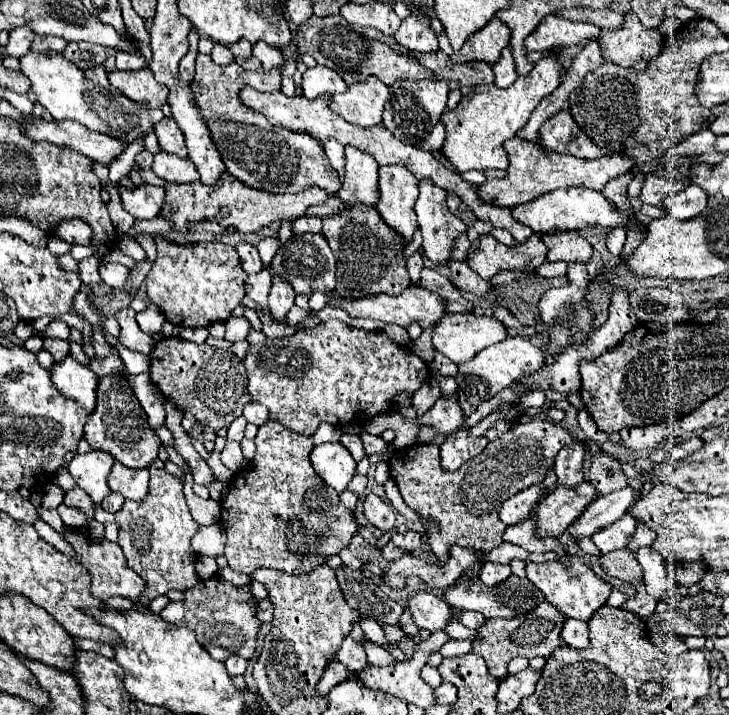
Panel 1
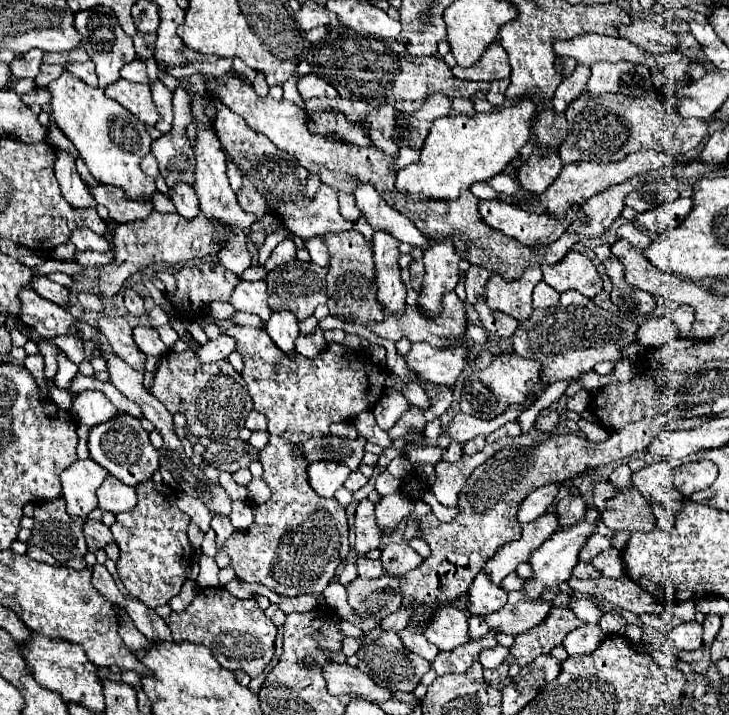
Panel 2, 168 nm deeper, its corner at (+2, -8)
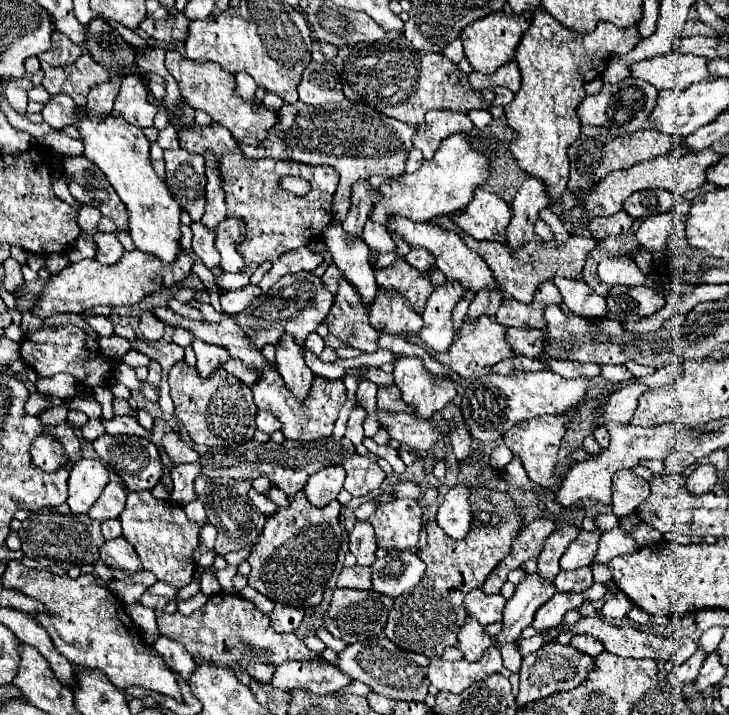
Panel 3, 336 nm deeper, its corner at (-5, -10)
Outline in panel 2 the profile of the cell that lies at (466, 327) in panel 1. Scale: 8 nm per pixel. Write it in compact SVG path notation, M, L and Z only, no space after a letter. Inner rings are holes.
M413 343L411 351L405 355L405 363L415 375L433 385L455 385L455 379L467 363L467 351L461 347L455 349L433 349L427 343Z

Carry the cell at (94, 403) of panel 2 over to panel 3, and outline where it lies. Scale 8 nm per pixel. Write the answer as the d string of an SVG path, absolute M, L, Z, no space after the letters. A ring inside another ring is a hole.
M114 415L112 419L102 419L102 425L106 429L106 433L110 435L138 435L138 437L150 437L150 433L138 423L136 417L120 417L120 415Z

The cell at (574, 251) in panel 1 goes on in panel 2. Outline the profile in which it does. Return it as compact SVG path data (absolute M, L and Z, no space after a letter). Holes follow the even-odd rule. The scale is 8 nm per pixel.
M569 251L561 263L541 265L541 269L543 269L543 281L551 285L557 293L573 289L593 299L603 289L603 281L595 265L589 261L589 257L575 251Z

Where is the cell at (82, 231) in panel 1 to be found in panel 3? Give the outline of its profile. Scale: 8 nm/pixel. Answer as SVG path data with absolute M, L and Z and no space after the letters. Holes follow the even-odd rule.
M96 233L94 243L96 243L96 259L100 263L116 263L116 259L120 259L120 255L124 253L114 233Z

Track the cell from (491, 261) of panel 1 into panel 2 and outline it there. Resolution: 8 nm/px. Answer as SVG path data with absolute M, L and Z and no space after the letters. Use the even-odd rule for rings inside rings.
M537 263L529 265L519 281L503 281L497 275L491 275L487 283L487 305L493 311L511 315L517 321L529 319L533 313L531 291L541 281L541 267Z

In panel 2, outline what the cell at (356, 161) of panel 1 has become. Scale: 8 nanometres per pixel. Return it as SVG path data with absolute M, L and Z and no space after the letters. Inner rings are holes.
M359 183L355 189L355 199L357 199L357 207L363 211L367 223L373 229L385 231L391 237L397 237L397 241L409 243L421 251L429 247L429 239L413 225L413 221L409 221L409 217L389 207L383 201L383 197L377 193L377 189L373 189L373 185Z

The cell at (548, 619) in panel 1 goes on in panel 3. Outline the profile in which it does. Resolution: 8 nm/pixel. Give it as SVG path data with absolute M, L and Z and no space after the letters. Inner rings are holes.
M582 617L576 625L570 625L570 627L558 625L558 627L554 627L554 629L550 629L550 631L544 633L544 641L546 643L556 641L558 635L564 633L564 631L568 631L572 635L582 635L582 633L584 635L592 635L594 639L598 639L604 645L606 651L610 651L610 653L614 653L618 657L634 657L634 659L646 659L646 657L650 657L650 659L656 659L656 661L668 661L676 653L676 649L678 649L678 645L674 645L674 643L670 643L670 641L666 641L666 639L662 639L658 635L644 633L644 631L638 631L638 629L632 629L632 627L614 627L614 625L604 623L598 617Z

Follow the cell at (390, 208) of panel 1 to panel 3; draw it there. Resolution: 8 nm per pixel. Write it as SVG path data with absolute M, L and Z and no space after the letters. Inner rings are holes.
M378 287L378 293L376 293L372 309L370 309L370 323L380 333L410 335L410 333L420 331L422 317L410 307L410 303L408 303L408 299L404 299L404 295L400 295L400 293L388 295L388 291L384 287Z

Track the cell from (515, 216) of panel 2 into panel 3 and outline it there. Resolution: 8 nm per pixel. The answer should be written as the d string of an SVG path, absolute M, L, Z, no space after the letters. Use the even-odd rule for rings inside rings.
M476 189L464 213L456 213L456 225L474 239L506 243L506 229L512 221L512 205L494 193Z

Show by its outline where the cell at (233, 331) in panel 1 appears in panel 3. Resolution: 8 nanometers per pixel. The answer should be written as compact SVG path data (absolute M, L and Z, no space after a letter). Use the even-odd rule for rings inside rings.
M196 339L192 343L192 347L194 347L194 353L196 353L196 369L200 371L200 375L210 375L224 361L230 359L230 353L220 345L210 345L210 343Z

